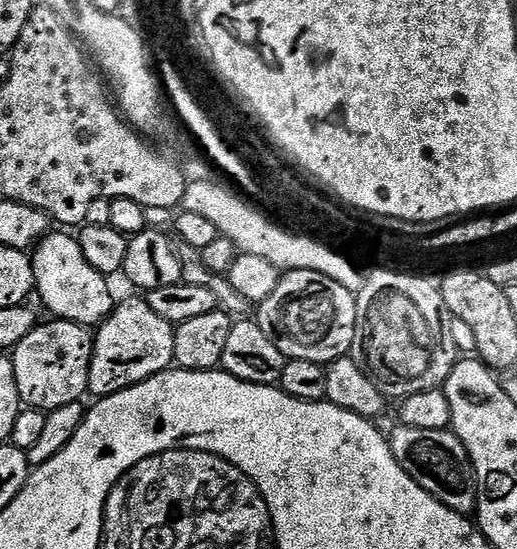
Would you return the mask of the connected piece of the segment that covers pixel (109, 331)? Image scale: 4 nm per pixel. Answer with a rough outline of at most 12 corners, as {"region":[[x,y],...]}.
{"region":[[148,299],[96,325],[89,392],[170,371],[174,325]]}

